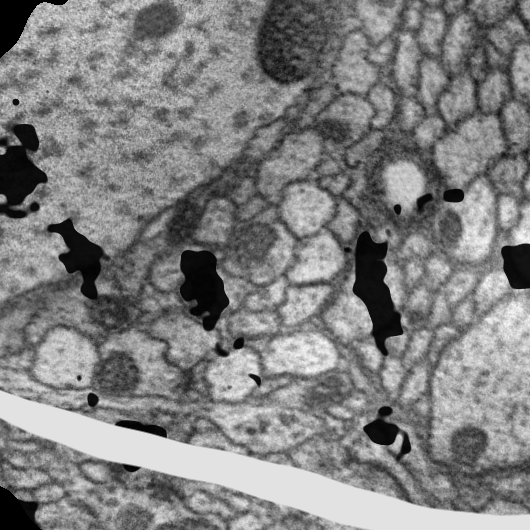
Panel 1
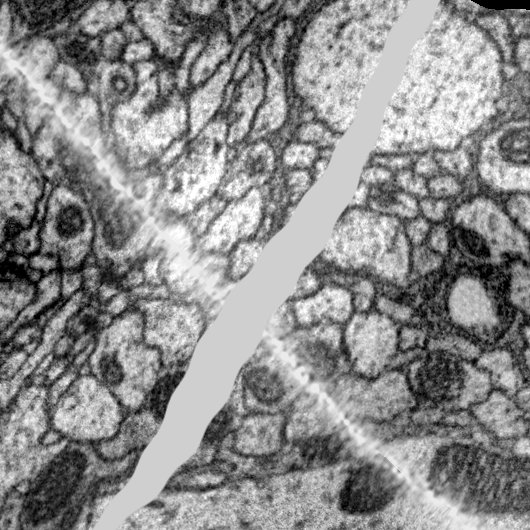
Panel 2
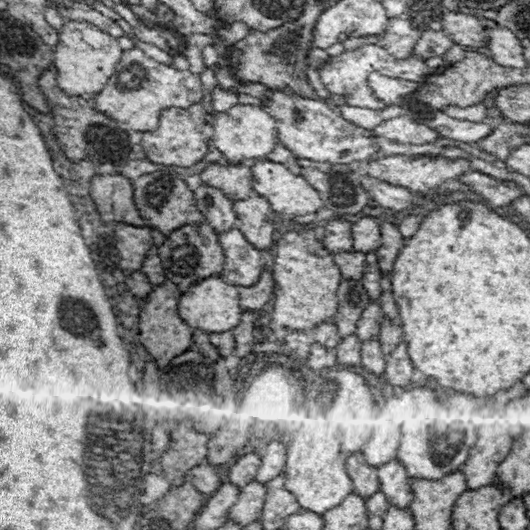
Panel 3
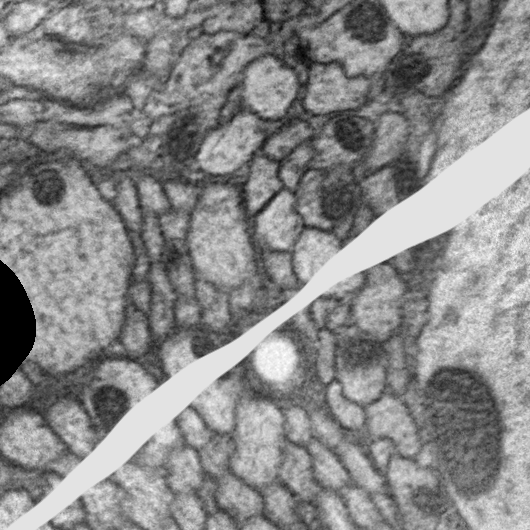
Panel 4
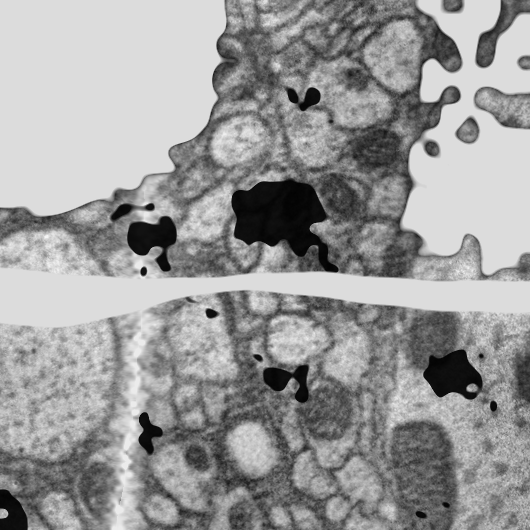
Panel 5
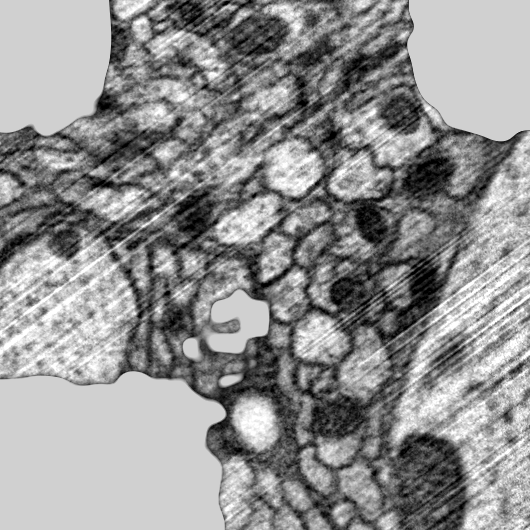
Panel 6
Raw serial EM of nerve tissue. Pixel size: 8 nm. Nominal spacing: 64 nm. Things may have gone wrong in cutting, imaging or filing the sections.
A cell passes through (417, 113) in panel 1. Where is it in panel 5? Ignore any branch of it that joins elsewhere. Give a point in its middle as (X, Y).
(305, 520)

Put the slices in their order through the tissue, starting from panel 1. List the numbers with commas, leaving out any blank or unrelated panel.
1, 4, 6, 3, 2, 5

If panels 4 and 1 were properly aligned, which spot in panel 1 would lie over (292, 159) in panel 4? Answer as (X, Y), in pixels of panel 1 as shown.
(263, 304)

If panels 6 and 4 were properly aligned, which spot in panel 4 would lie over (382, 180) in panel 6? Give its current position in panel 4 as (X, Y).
(358, 90)

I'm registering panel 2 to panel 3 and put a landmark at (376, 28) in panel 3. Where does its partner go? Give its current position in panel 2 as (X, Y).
(91, 101)

